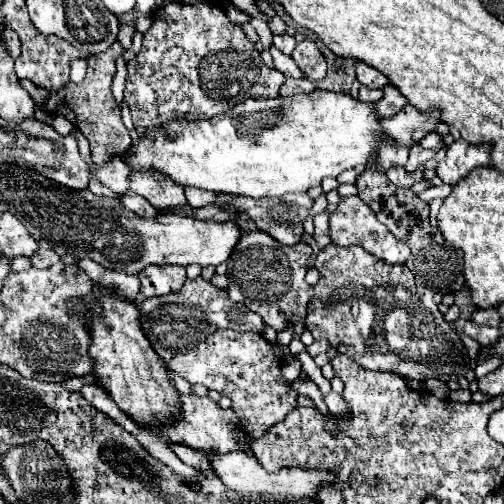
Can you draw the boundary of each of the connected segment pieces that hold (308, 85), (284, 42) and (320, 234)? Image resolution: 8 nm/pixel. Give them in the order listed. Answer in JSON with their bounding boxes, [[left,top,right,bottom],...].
[[282,78,314,96],[274,34,296,54],[314,212,332,248]]

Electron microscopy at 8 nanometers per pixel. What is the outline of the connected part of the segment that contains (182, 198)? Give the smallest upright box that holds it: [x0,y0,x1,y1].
[130,170,188,210]

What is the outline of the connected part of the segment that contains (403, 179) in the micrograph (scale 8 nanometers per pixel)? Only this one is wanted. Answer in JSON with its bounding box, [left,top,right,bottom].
[386,166,424,186]

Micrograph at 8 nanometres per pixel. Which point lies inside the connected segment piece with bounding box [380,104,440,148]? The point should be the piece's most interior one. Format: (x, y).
(409, 126)

